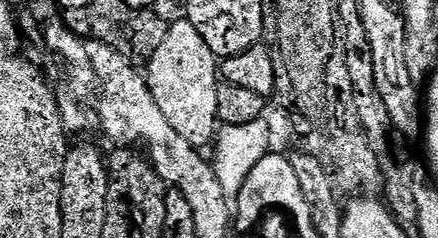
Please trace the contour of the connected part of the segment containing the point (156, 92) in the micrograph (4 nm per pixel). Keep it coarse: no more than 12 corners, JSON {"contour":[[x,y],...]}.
{"contour":[[170,23],[146,84],[167,121],[218,120],[219,62]]}

